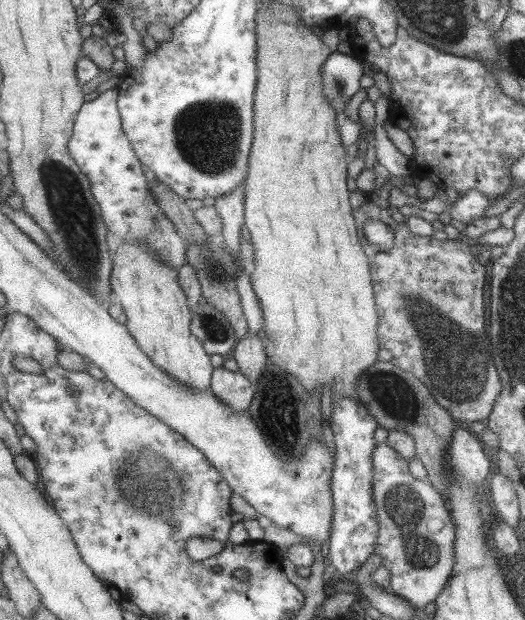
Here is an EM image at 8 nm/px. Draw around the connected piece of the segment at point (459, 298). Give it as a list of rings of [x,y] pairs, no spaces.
[[[371,200],[351,210],[355,227],[364,243],[362,227],[369,220],[380,220],[394,230],[394,246],[375,252],[374,248],[363,245],[366,253],[371,285],[378,315],[377,339],[379,348],[386,348],[392,354],[390,362],[404,372],[413,374],[429,390],[434,401],[450,413],[454,421],[467,423],[481,421],[488,416],[492,403],[501,392],[501,382],[494,370],[490,356],[490,340],[484,330],[484,265],[479,264],[470,254],[465,239],[438,240],[414,234],[404,222],[397,223],[385,208]]]

